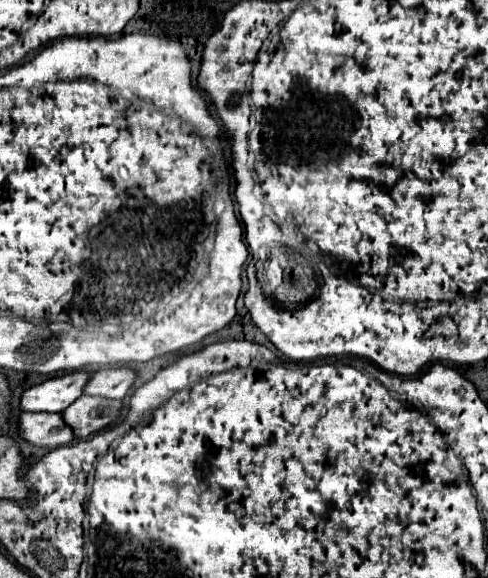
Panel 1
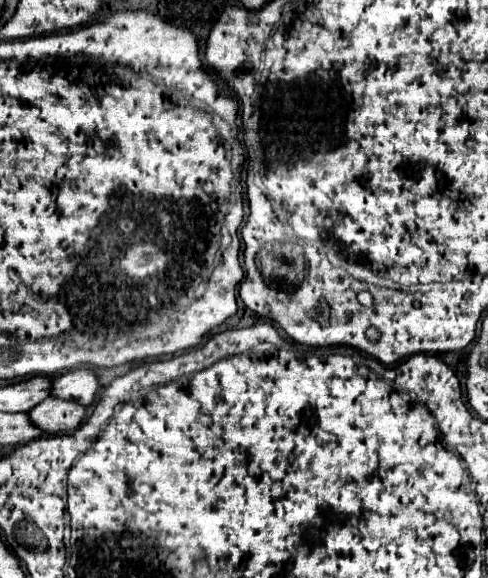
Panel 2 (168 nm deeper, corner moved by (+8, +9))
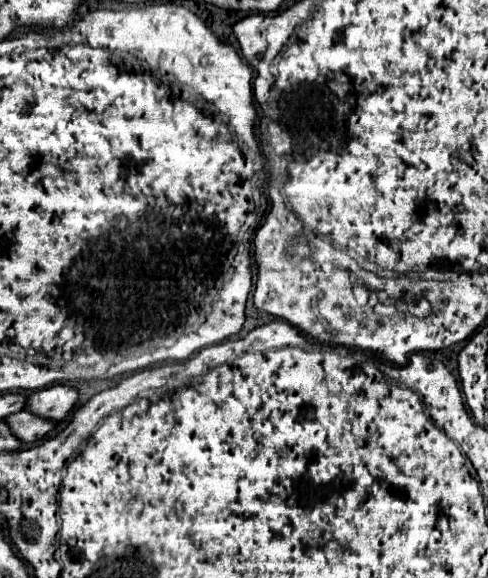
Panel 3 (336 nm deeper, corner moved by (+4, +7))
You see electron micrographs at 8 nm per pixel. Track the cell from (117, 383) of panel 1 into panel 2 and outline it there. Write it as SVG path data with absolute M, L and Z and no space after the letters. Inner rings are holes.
M78 368L74 372L66 372L52 380L50 396L60 400L74 400L82 406L92 404L94 394L98 390L98 378L92 370Z

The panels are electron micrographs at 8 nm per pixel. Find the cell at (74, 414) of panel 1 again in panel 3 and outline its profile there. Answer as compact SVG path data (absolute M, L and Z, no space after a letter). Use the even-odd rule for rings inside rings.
M28 410L12 414L10 418L6 418L6 422L10 422L10 428L14 430L14 434L18 434L18 438L22 438L22 442L26 442L26 444L40 442L58 424L50 418L40 418L38 414L30 414Z

